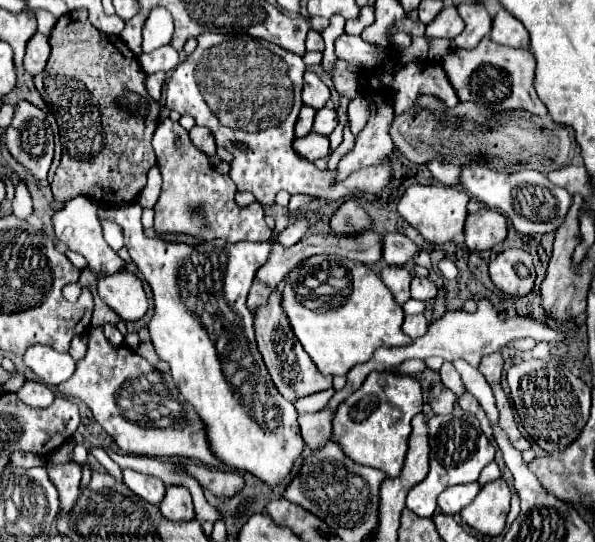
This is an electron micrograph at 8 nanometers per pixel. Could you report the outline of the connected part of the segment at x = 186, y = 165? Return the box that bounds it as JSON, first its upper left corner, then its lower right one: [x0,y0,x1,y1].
[153,118,273,242]

